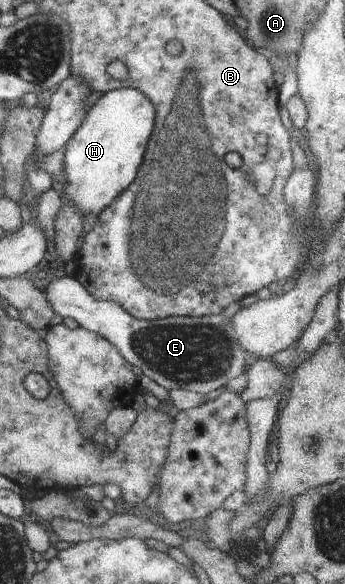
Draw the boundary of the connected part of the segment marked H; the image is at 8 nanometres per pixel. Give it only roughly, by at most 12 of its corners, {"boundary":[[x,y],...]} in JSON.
{"boundary":[[103,93],[70,136],[64,198],[99,216],[135,180],[155,109]]}

